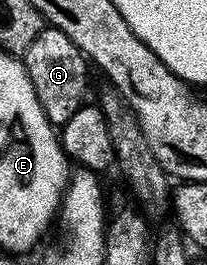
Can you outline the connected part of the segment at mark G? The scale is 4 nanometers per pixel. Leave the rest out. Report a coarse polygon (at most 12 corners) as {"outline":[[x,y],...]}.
{"outline":[[45,27],[21,54],[51,124],[85,104],[87,58]]}

